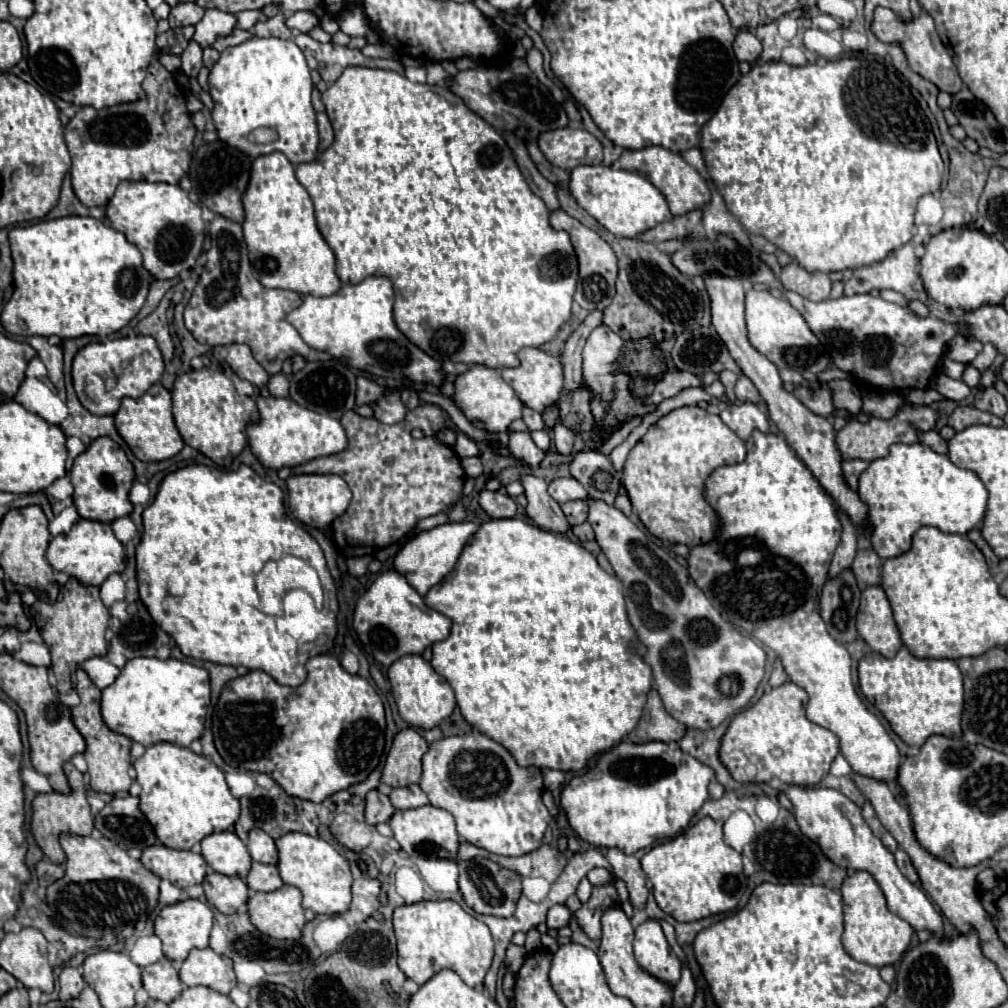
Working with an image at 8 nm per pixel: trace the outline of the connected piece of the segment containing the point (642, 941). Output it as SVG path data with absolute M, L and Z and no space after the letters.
M646 920L636 928L634 956L644 972L674 986L680 980L680 960L670 950L666 936L658 922Z

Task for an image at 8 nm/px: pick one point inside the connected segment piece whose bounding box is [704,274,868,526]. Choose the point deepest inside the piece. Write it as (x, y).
(812, 437)

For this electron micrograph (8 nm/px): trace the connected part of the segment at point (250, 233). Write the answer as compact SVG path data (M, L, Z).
M272 152L266 156L258 156L252 162L250 170L250 182L242 198L244 204L244 222L242 232L248 246L248 258L252 264L254 278L266 286L266 288L284 288L294 290L302 296L332 296L340 290L340 278L336 276L336 258L330 250L330 246L324 242L322 234L318 232L316 218L314 218L314 206L306 192L306 188L296 180L294 166L288 162L288 158L280 152Z

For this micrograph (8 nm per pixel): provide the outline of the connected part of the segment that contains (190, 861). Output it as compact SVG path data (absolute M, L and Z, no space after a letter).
M162 844L148 846L140 858L142 866L154 872L156 876L170 880L178 888L202 884L208 866L200 854L190 850L174 850Z

